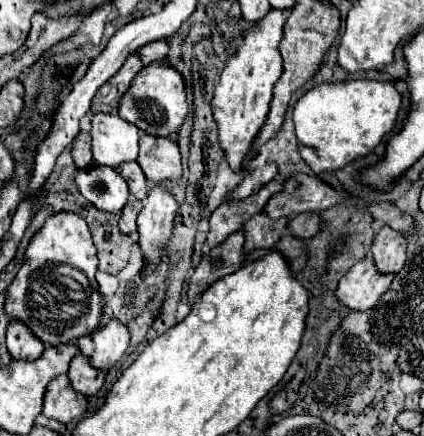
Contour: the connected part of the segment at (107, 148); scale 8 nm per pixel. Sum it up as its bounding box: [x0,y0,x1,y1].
[90,113,140,167]

